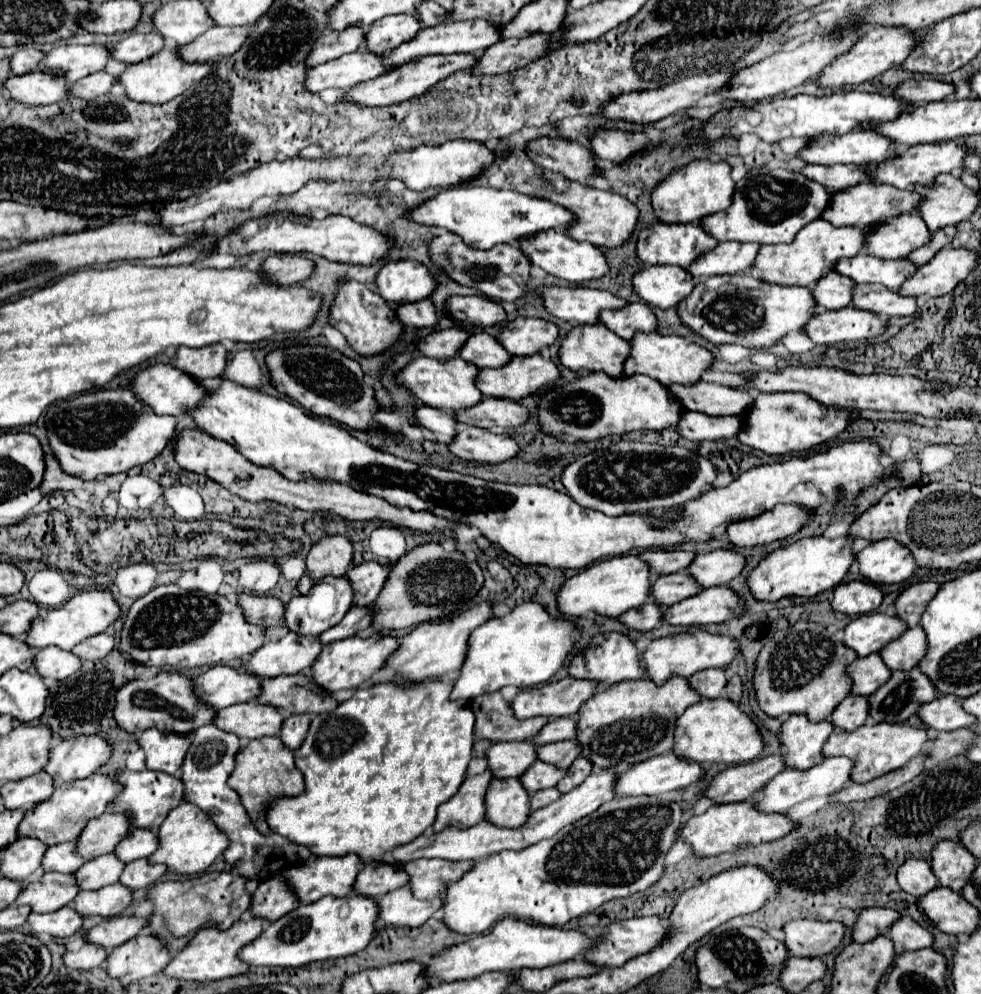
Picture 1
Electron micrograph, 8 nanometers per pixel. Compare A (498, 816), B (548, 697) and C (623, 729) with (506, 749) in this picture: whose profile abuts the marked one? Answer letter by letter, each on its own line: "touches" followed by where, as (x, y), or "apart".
A: touches (507, 778)
B: apart
C: apart

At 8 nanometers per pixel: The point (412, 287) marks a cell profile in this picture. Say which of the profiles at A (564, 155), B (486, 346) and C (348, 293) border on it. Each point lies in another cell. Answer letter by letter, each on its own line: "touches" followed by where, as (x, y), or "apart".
A: apart
B: apart
C: touches (382, 297)

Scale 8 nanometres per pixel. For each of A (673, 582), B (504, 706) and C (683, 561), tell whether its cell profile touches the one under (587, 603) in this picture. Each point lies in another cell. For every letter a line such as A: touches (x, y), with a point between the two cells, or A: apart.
A: touches (651, 587)
B: apart
C: touches (648, 563)

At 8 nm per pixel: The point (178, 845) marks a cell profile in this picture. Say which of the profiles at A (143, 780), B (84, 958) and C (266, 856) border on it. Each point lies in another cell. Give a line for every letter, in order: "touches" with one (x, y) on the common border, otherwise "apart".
A: touches (167, 815)
B: apart
C: touches (213, 823)

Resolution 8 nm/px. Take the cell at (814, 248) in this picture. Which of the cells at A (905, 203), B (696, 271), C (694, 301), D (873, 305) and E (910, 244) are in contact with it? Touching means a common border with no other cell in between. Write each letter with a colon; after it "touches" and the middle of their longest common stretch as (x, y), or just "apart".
A: touches (842, 225)
B: touches (755, 256)
C: touches (784, 285)
D: apart
E: touches (863, 240)

